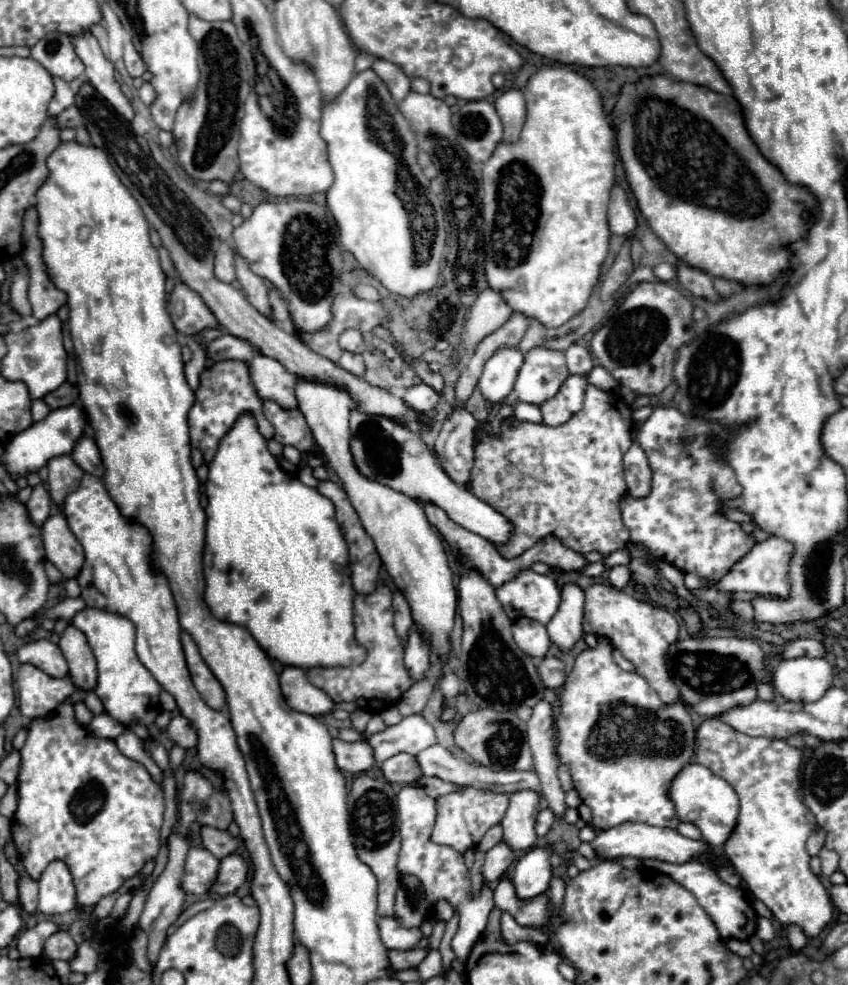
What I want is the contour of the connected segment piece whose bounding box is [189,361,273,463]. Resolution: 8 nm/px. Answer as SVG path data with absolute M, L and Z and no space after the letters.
M219 361L211 369L205 369L201 375L201 387L195 393L197 401L189 411L189 427L191 427L191 445L201 449L205 455L205 463L211 463L211 459L217 453L219 441L229 433L229 429L235 425L235 421L243 413L251 413L255 421L259 423L259 433L265 439L273 437L271 423L263 417L261 399L257 397L251 381L249 381L249 367L239 361Z

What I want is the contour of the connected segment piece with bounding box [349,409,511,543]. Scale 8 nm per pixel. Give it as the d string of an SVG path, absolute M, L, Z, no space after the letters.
M357 409L351 411L351 455L359 473L371 481L391 487L397 493L403 493L419 503L433 503L441 507L451 521L465 527L467 531L479 533L491 543L503 543L511 537L511 523L491 509L487 503L479 501L465 487L455 485L443 469L439 469L435 455L427 449L421 437L407 429L405 425L395 425L395 421L387 421L387 417L367 417Z

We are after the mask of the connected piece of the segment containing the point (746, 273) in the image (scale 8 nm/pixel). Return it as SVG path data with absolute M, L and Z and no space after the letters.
M655 75L655 77L643 77L639 79L635 85L627 83L621 87L617 105L613 109L613 123L617 129L617 147L619 147L619 159L623 163L625 169L625 179L637 199L637 207L641 211L641 215L649 221L651 229L665 241L665 245L669 247L671 253L675 253L681 261L687 261L687 265L703 269L705 273L713 275L713 277L725 277L725 279L733 279L739 281L743 285L761 285L761 283L771 283L773 279L779 277L781 271L789 269L789 251L785 249L787 243L799 241L805 237L807 225L801 217L803 209L813 209L817 205L817 199L801 185L791 185L789 181L785 181L785 177L781 175L781 171L771 165L757 149L757 145L753 143L753 139L749 137L745 123L743 123L743 113L739 103L735 101L733 95L719 95L711 89L699 87L699 85L691 85L691 83L683 83L683 81L675 81L669 79L665 75Z

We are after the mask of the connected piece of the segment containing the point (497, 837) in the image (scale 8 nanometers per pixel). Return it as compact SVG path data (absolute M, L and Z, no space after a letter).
M493 825L493 827L483 835L483 839L481 839L481 843L479 843L479 849L489 851L489 849L491 849L493 845L497 845L501 839L503 839L503 829L501 829L501 825Z

